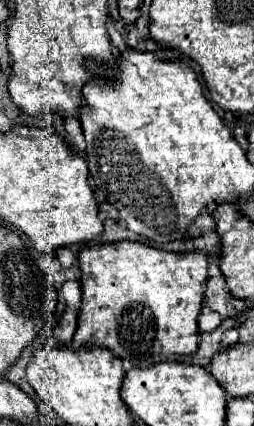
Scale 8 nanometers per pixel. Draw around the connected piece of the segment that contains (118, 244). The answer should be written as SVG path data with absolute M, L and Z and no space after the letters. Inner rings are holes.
M114 241L106 245L84 245L80 249L78 261L82 271L82 305L78 315L78 329L72 337L72 347L100 343L120 359L130 359L134 365L150 365L170 355L190 355L198 349L198 313L204 303L208 277L206 253L172 253L136 241Z

